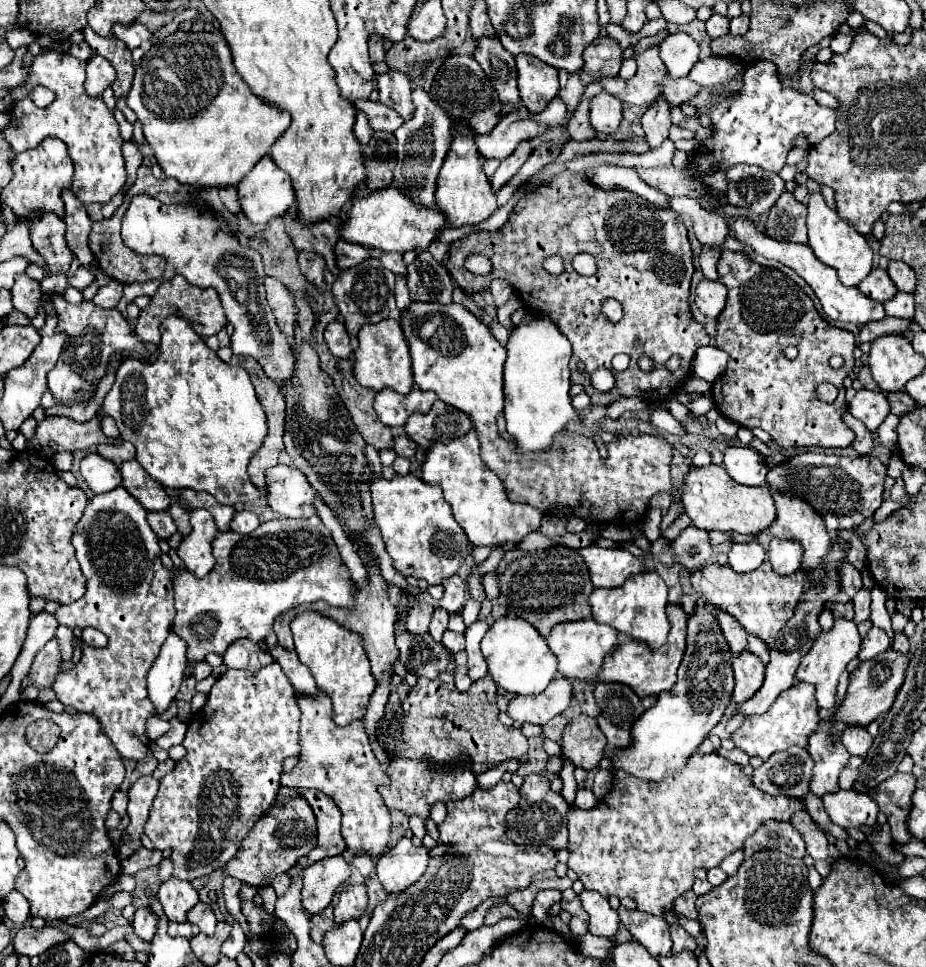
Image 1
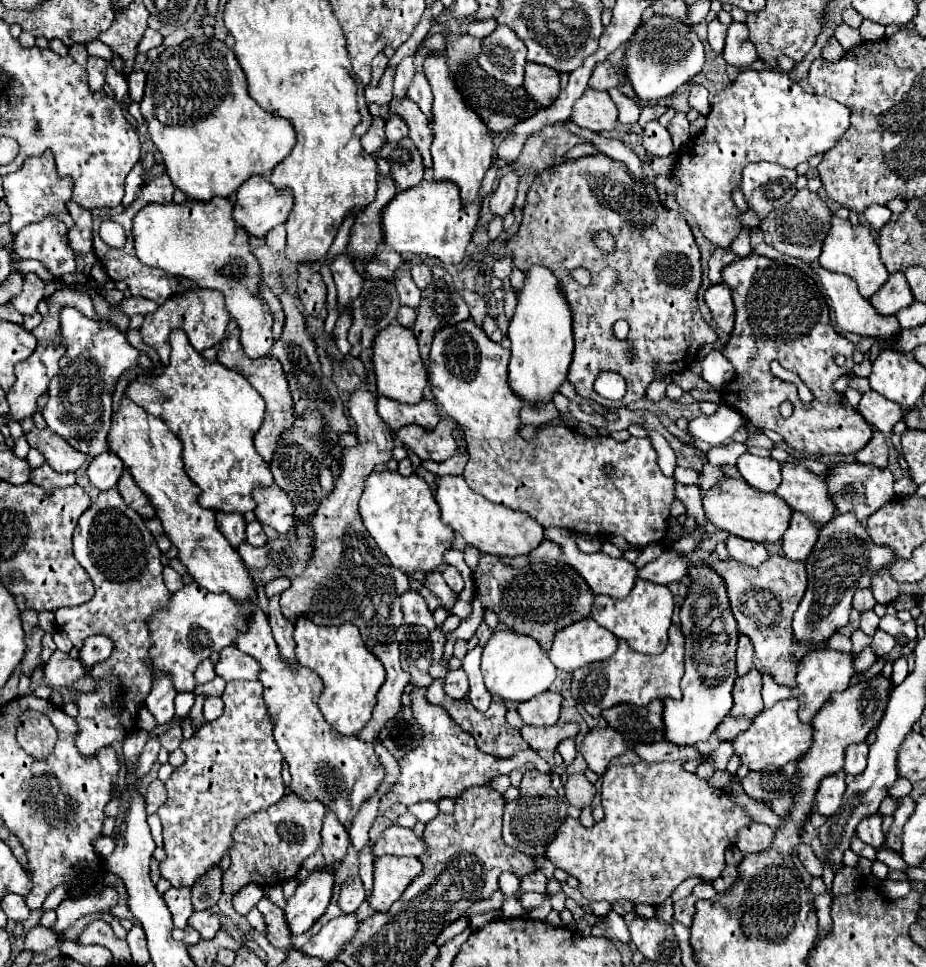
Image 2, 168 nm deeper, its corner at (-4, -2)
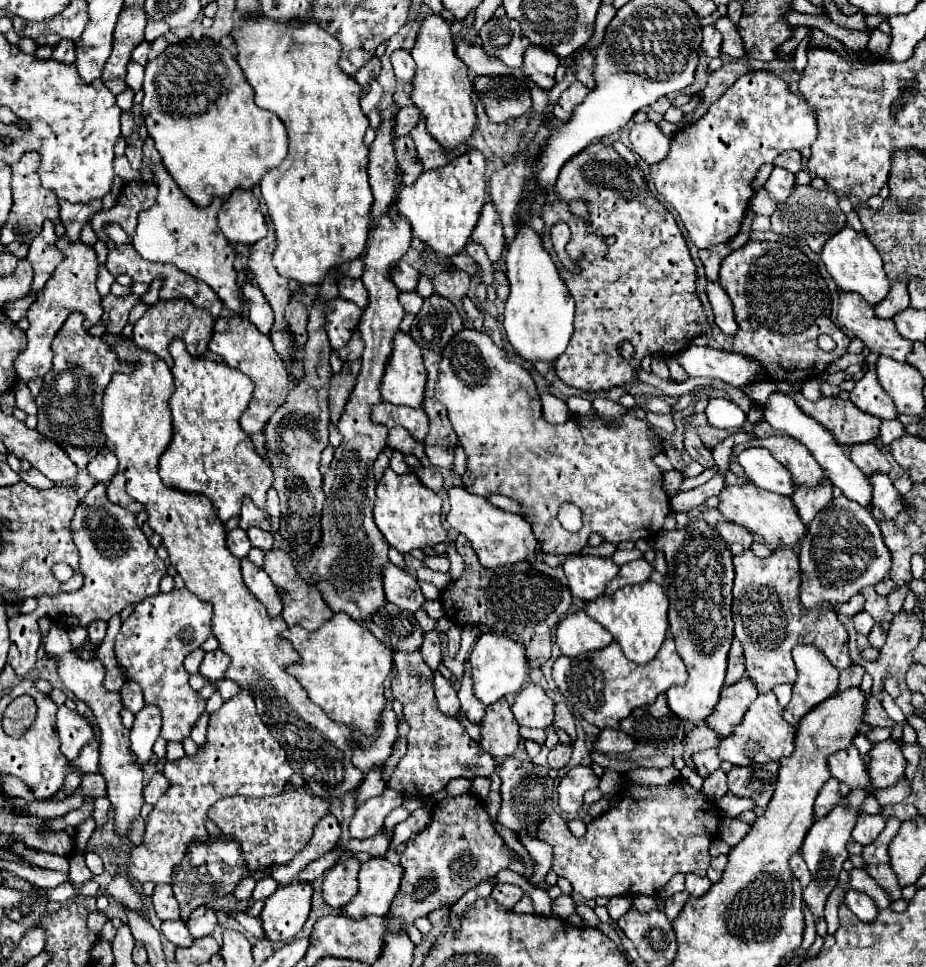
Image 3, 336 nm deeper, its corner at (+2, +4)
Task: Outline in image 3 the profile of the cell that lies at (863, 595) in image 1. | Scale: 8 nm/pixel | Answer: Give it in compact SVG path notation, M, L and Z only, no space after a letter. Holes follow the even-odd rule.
M862 610L860 614L856 614L852 620L854 620L854 624L856 624L856 632L860 632L860 634L868 634L870 628L876 624L874 618L872 618L866 610Z

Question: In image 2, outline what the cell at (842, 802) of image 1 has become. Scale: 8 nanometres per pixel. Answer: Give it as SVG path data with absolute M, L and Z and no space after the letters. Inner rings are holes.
M872 814L866 820L862 820L858 824L856 832L858 832L858 838L864 844L868 844L868 846L872 846L876 850L882 846L884 838L886 838L886 834L882 832L882 818L880 818L880 814Z

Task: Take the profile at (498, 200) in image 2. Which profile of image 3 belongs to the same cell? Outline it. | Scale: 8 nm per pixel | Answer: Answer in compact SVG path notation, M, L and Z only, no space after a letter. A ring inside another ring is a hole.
M486 202L480 214L480 220L472 232L472 240L482 244L488 252L488 258L496 262L504 254L504 234L502 234L502 222L496 206L492 202Z

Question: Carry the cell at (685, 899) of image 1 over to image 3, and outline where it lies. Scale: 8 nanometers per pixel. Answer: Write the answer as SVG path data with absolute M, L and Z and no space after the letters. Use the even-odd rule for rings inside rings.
M684 890L684 892L678 892L678 894L674 894L672 898L668 898L668 900L666 900L666 910L664 910L664 912L666 912L666 916L668 916L668 920L670 920L670 922L674 922L674 920L676 920L676 916L678 916L678 914L680 914L680 910L684 908L684 904L686 904L688 896L690 896L690 894Z

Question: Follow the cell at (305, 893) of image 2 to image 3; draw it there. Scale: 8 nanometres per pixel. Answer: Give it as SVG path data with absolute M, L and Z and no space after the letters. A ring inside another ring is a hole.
M292 882L288 886L278 886L274 896L266 900L260 912L262 928L268 940L290 940L302 930L310 914L312 892L312 882Z

